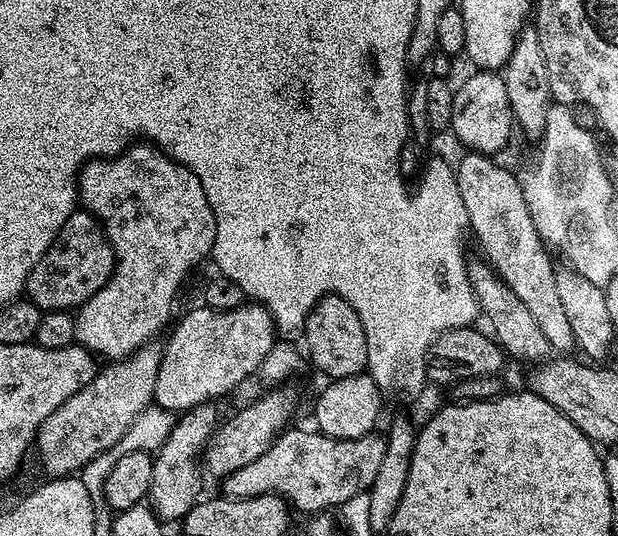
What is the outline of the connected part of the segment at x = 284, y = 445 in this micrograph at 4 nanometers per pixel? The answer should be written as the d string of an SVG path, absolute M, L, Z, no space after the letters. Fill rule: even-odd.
M288 427L280 433L279 438L274 441L269 447L269 451L265 451L265 455L261 455L261 459L253 459L253 463L249 463L246 467L241 467L241 471L233 471L233 475L222 478L221 489L222 496L237 499L249 499L250 497L282 497L284 501L287 502L288 506L296 514L299 513L315 513L311 515L319 515L322 509L335 509L338 510L346 501L351 501L353 495L361 495L366 493L370 489L373 479L377 479L377 467L381 467L381 458L385 455L385 447L387 446L386 436L382 432L372 431L365 434L364 437L358 437L357 439L337 439L336 437L330 437L324 433L318 431L312 431L310 433L307 429L295 429L296 427Z

